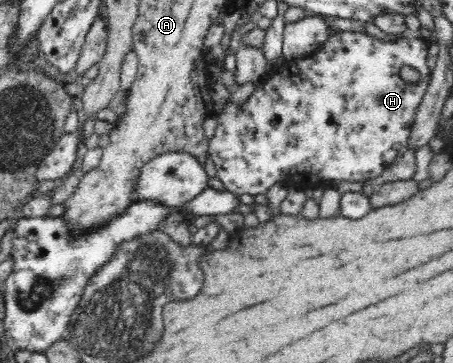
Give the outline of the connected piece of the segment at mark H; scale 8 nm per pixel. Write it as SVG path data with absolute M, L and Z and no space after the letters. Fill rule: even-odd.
M337 31L334 36L327 40L317 52L305 59L286 60L280 67L275 70L275 74L271 76L267 82L258 85L251 96L247 99L242 109L237 105L229 102L223 110L223 114L218 117L218 125L215 135L208 143L208 154L211 162L215 165L216 176L219 182L223 184L227 192L236 194L238 197L243 194L249 196L257 196L257 194L266 194L269 187L275 183L282 184L287 180L307 180L313 181L316 185L322 184L327 180L345 180L345 182L365 182L373 179L381 174L387 166L395 158L401 157L408 150L409 134L411 134L412 122L415 109L421 102L428 85L429 71L427 67L427 44L420 38L416 40L399 39L396 42L384 42L377 38L361 34L361 32L343 32ZM402 66L409 66L414 68L421 76L417 82L413 84L406 84L401 77L399 77Z

